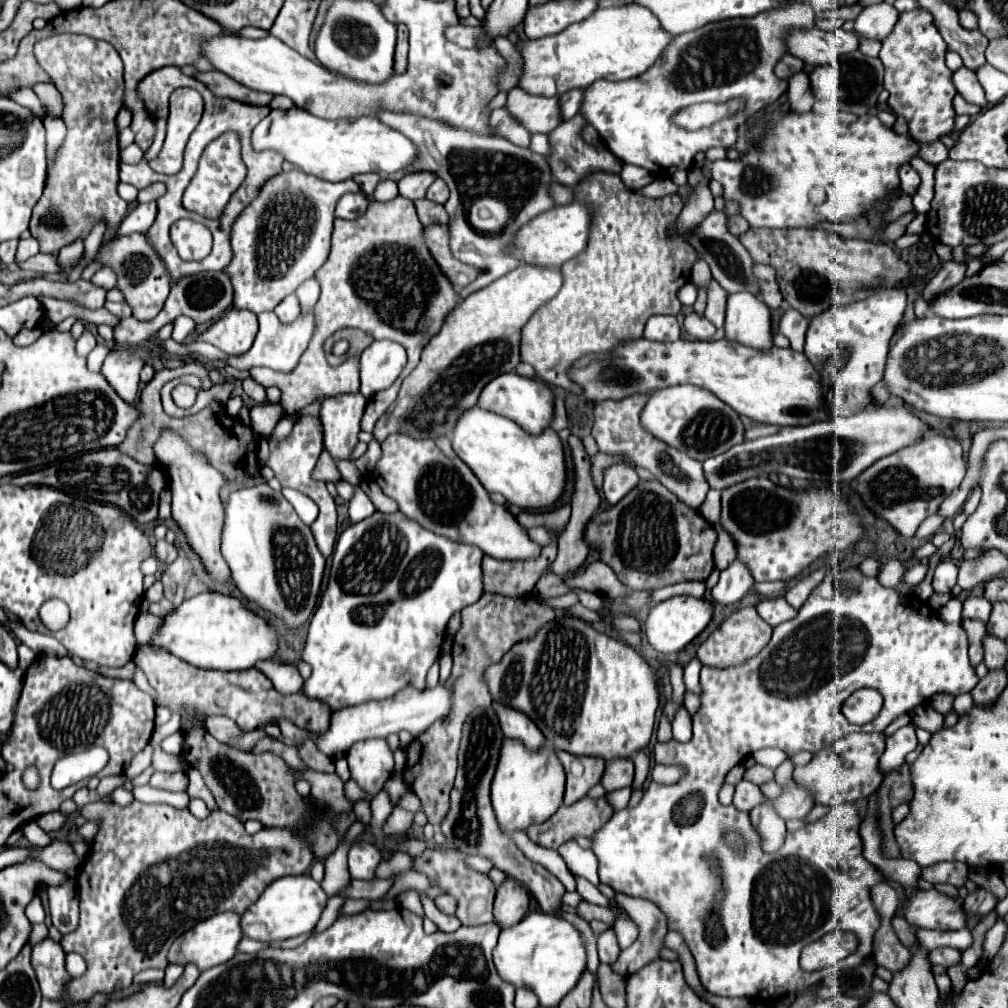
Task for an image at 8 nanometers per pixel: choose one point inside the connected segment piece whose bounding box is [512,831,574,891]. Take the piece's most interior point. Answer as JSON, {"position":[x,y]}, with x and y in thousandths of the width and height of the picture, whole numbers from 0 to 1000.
{"position":[544,851]}

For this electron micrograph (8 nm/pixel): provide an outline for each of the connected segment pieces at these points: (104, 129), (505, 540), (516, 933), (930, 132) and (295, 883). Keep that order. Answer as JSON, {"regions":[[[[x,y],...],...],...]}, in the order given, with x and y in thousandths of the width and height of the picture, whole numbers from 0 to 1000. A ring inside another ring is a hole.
{"regions":[[[[52,35],[36,43],[34,55],[63,96],[62,118],[67,124],[65,140],[30,219],[30,231],[38,237],[40,251],[56,251],[77,235],[85,235],[97,217],[103,215],[107,223],[113,223],[119,221],[125,211],[127,201],[115,189],[119,150],[113,122],[121,106],[123,80],[115,49],[105,41],[85,35]]],[[[387,432],[379,441],[379,453],[373,459],[371,471],[377,485],[395,497],[397,507],[407,515],[415,517],[421,525],[442,533],[450,539],[462,539],[476,543],[482,551],[492,555],[528,555],[536,551],[536,541],[532,541],[520,527],[520,523],[502,507],[502,503],[486,497],[478,479],[468,471],[462,459],[456,455],[444,455],[429,436],[409,436],[405,432]]],[[[524,906],[510,920],[500,920],[488,943],[488,951],[500,973],[508,975],[512,981],[520,979],[530,983],[538,999],[554,999],[581,961],[579,934],[569,918],[544,906]]],[[[907,9],[893,13],[893,19],[881,35],[881,39],[875,41],[875,51],[873,51],[873,61],[877,63],[877,88],[883,92],[881,96],[881,106],[885,108],[887,114],[895,114],[901,120],[903,136],[913,142],[927,142],[933,140],[937,134],[946,132],[946,106],[944,106],[944,96],[948,94],[948,86],[944,82],[944,70],[937,63],[937,53],[938,53],[938,43],[933,37],[931,29],[927,27],[927,17],[919,9]]],[[[292,868],[292,870],[278,870],[270,874],[262,886],[246,900],[246,904],[238,912],[240,926],[248,932],[262,934],[262,936],[272,936],[272,934],[282,934],[286,930],[294,930],[300,926],[306,926],[313,920],[317,906],[323,898],[325,890],[319,884],[317,876],[313,876],[308,868]]]]}

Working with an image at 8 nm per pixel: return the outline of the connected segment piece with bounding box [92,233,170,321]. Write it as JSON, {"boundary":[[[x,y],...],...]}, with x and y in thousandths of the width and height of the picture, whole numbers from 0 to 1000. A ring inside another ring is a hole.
{"boundary":[[[129,231],[129,233],[119,233],[101,239],[91,261],[101,261],[101,265],[113,267],[117,277],[115,285],[123,293],[123,299],[131,305],[131,314],[139,318],[149,318],[161,309],[163,299],[169,291],[169,273],[163,257],[153,249],[151,243],[147,243],[147,235],[143,231]],[[147,255],[149,255],[149,263],[147,263]]]}

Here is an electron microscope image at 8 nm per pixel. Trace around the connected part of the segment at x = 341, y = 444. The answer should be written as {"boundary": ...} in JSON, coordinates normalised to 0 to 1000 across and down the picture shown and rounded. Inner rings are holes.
{"boundary":[[[337,390],[319,396],[317,418],[321,424],[321,439],[329,453],[345,455],[355,439],[357,416],[365,396],[355,390]]]}

